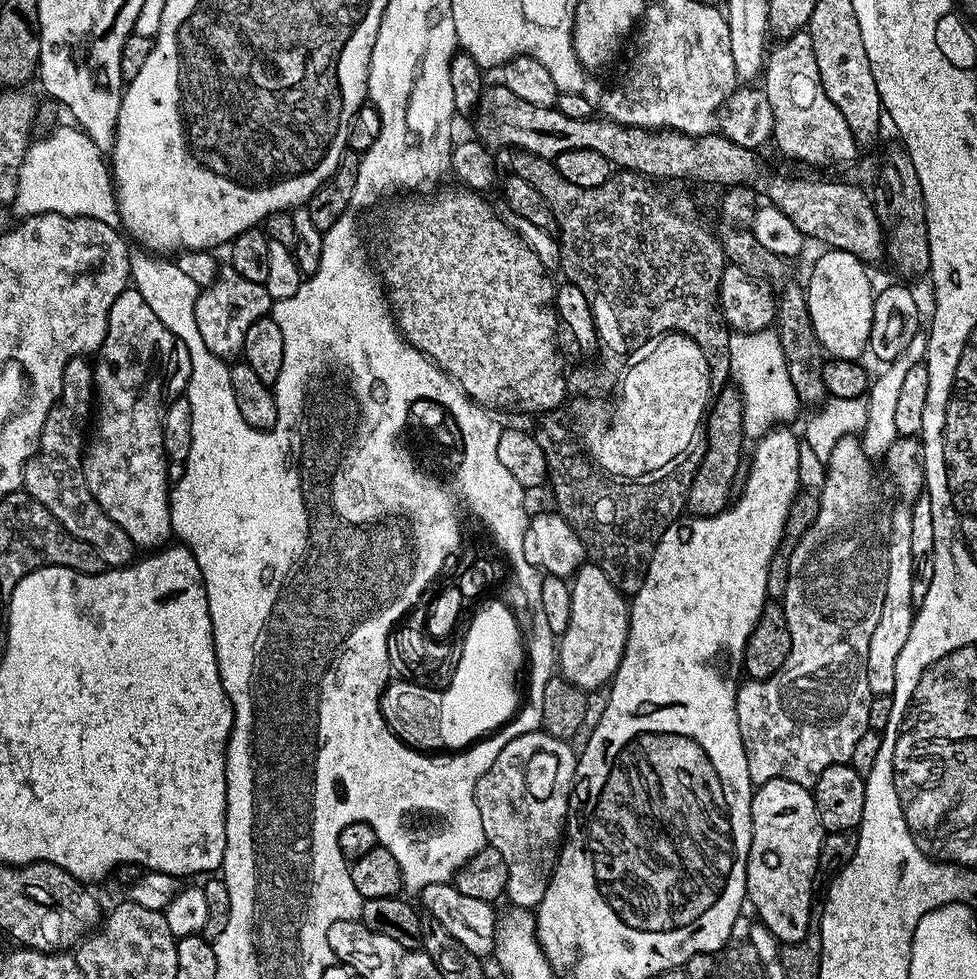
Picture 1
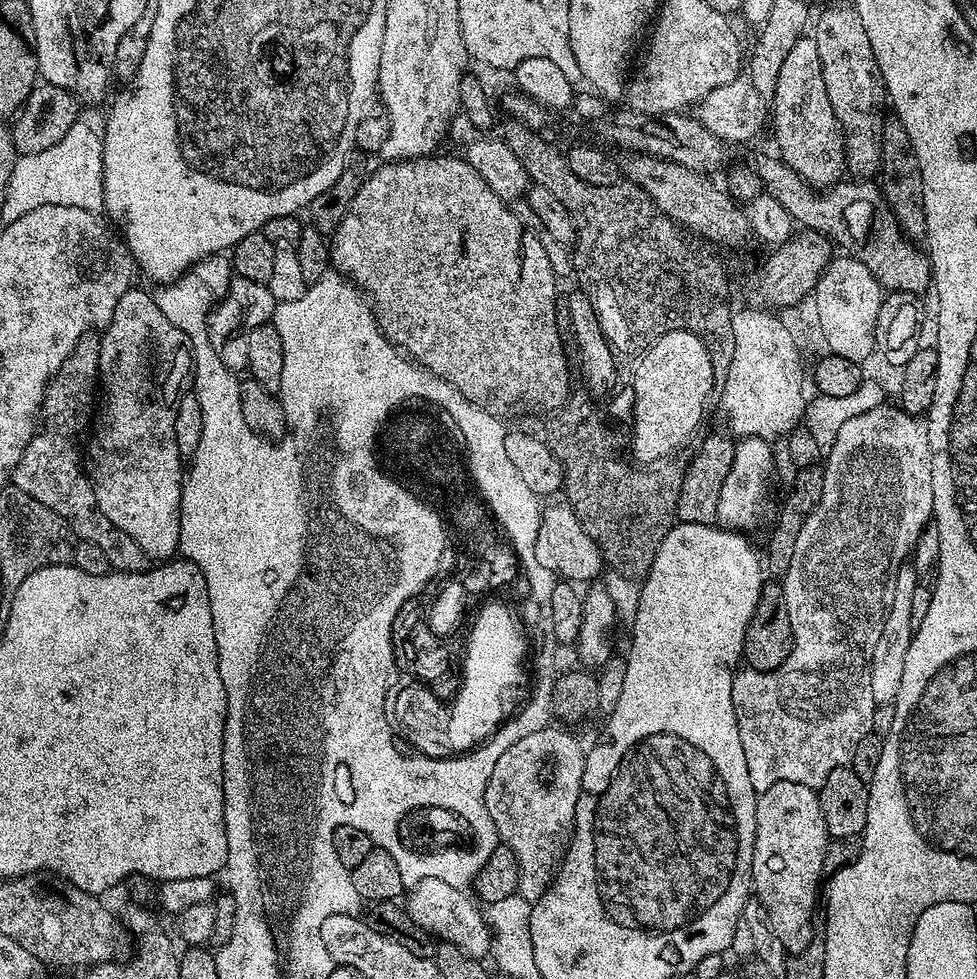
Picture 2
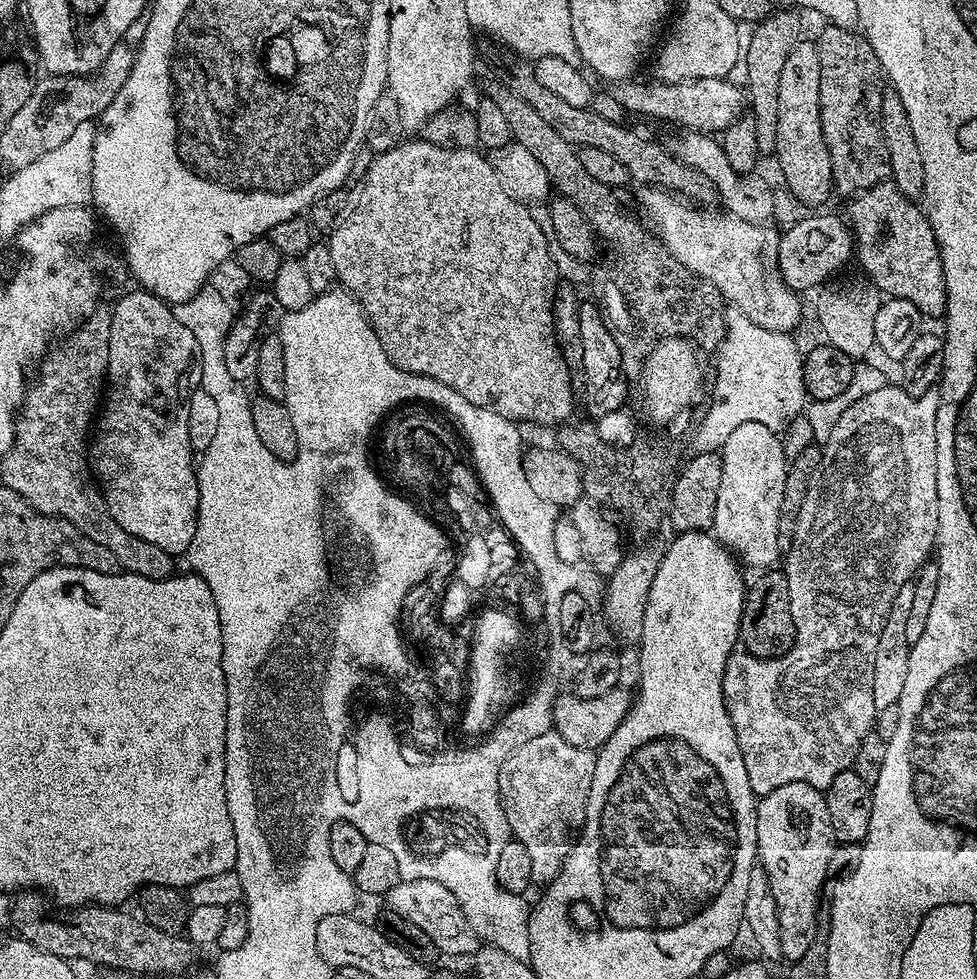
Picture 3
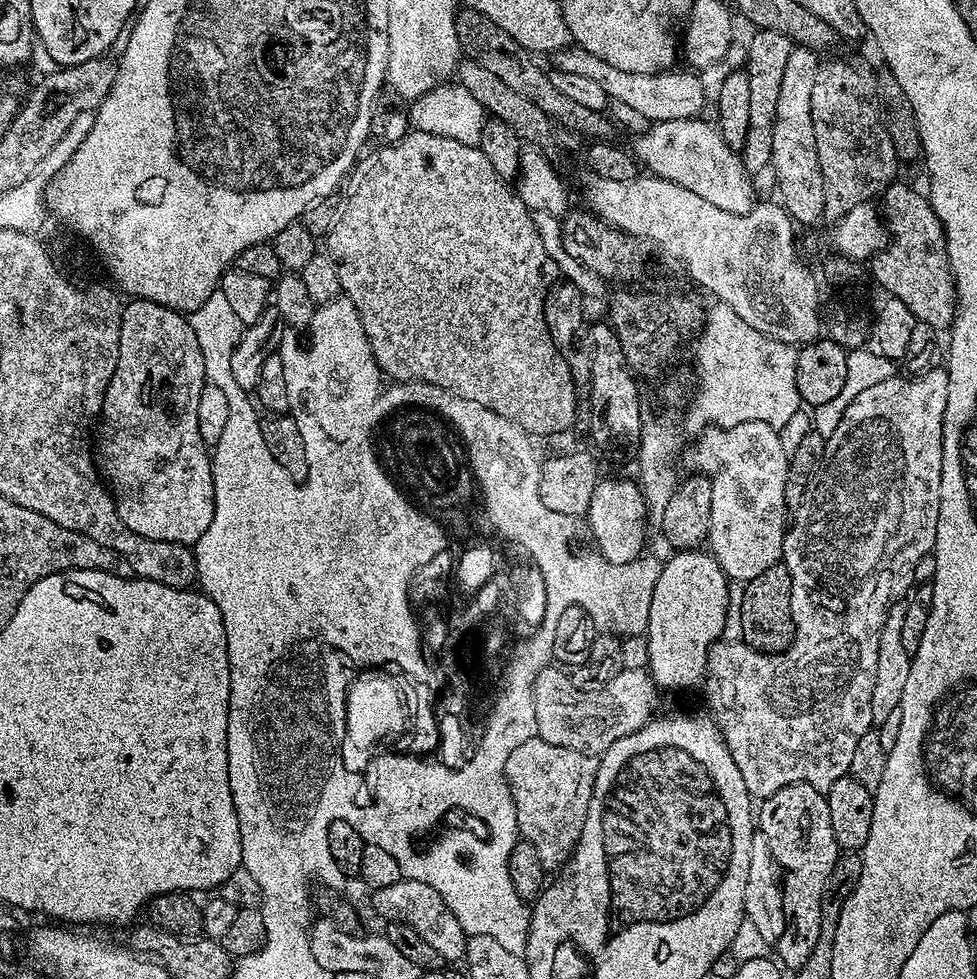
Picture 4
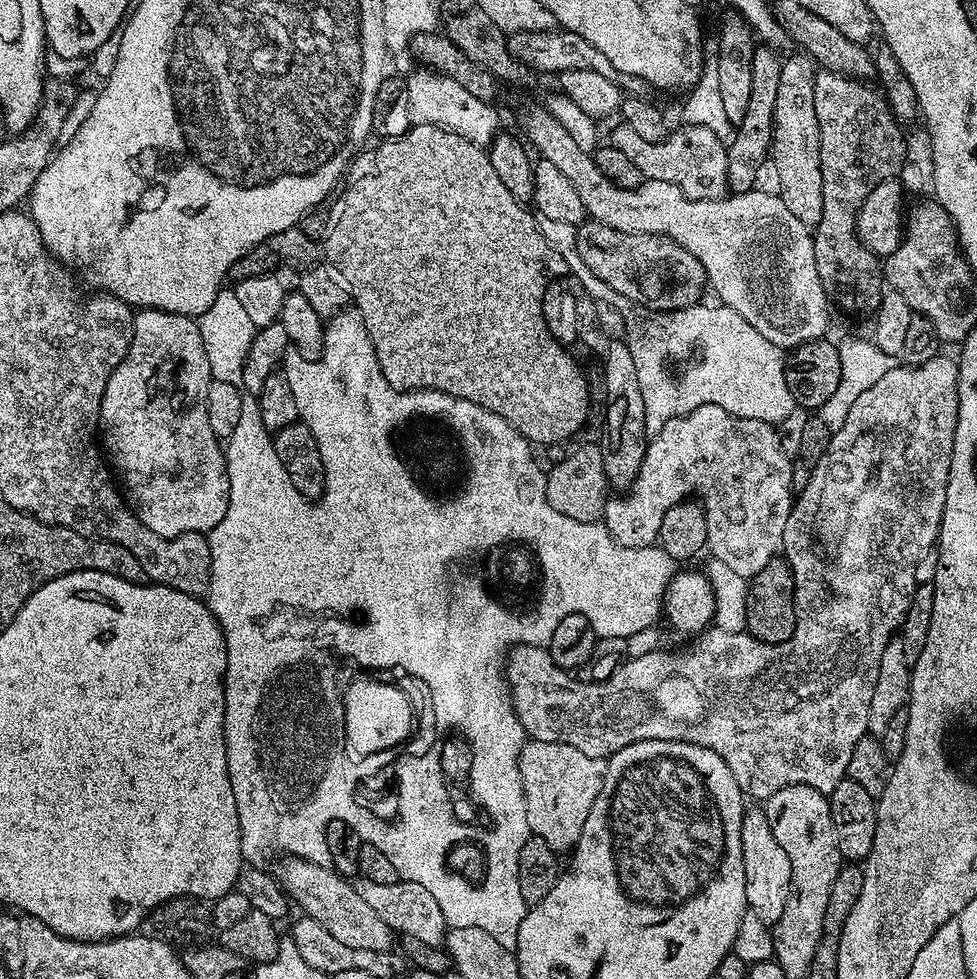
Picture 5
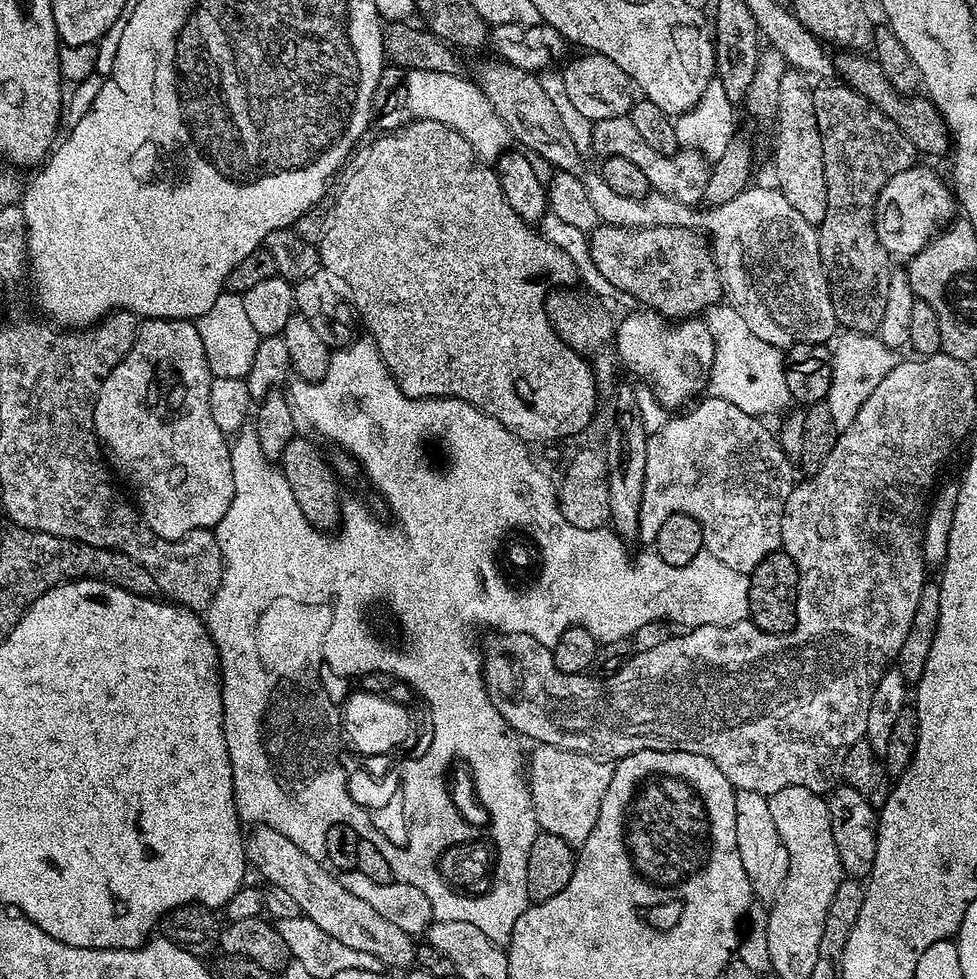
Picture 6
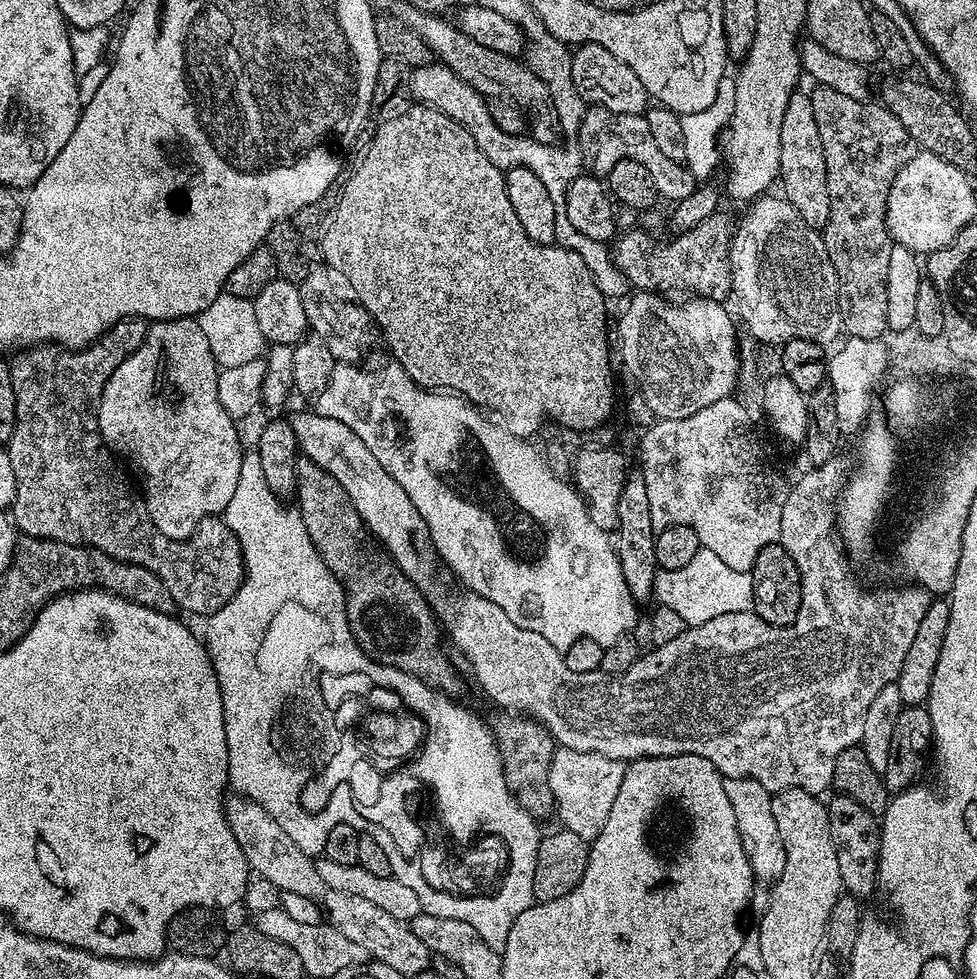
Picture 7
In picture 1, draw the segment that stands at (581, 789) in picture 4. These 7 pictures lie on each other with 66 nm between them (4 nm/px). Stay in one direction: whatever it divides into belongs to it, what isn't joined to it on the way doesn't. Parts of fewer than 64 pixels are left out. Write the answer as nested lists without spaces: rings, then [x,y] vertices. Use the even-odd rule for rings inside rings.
[[[539,730],[514,738],[503,746],[497,760],[488,772],[479,774],[476,782],[476,805],[482,816],[482,830],[485,841],[506,862],[506,900],[513,908],[535,910],[546,894],[552,869],[556,867],[556,857],[562,847],[562,837],[566,831],[568,799],[572,796],[572,781],[576,779],[577,753],[567,740],[559,740],[549,732]]]

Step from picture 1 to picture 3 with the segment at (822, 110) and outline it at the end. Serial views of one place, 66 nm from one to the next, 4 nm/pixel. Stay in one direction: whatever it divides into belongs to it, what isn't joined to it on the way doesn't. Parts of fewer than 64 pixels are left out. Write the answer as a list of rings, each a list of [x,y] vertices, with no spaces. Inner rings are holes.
[[[808,38],[790,50],[786,66],[782,70],[782,79],[778,81],[778,138],[774,157],[780,163],[780,172],[784,175],[784,184],[788,192],[808,210],[823,209],[824,203],[834,196],[832,187],[832,167],[830,150],[826,150],[826,138],[822,138],[822,118],[820,117],[820,83],[822,66],[820,50]]]

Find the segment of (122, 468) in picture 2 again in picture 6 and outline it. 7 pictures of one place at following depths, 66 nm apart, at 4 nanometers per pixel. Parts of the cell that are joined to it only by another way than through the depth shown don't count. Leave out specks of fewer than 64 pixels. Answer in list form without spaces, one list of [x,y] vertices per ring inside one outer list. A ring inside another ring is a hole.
[[[145,319],[134,346],[130,346],[130,354],[126,354],[126,358],[110,370],[106,382],[102,382],[102,390],[96,396],[96,438],[106,449],[107,455],[128,471],[136,487],[135,503],[150,530],[167,540],[183,541],[201,530],[215,529],[226,510],[230,510],[230,502],[234,498],[230,440],[210,410],[213,379],[202,338],[193,321]]]

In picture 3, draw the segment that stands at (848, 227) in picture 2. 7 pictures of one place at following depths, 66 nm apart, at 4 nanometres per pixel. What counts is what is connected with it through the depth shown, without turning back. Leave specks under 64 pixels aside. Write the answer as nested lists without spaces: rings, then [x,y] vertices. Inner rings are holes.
[[[891,182],[875,184],[866,192],[861,192],[851,201],[852,209],[846,216],[854,237],[854,256],[860,259],[864,272],[871,285],[885,297],[893,300],[914,302],[918,306],[921,317],[943,317],[946,311],[946,293],[944,291],[944,271],[940,261],[938,242],[934,238],[934,230],[930,226],[924,209],[917,201],[909,200],[902,195],[896,185]]]

